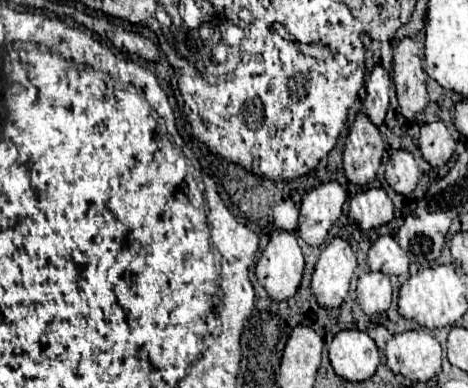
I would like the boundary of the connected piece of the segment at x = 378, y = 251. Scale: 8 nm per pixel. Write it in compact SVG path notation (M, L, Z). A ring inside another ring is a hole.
M382 235L368 251L368 265L372 271L382 271L386 275L406 275L410 261L394 237Z

